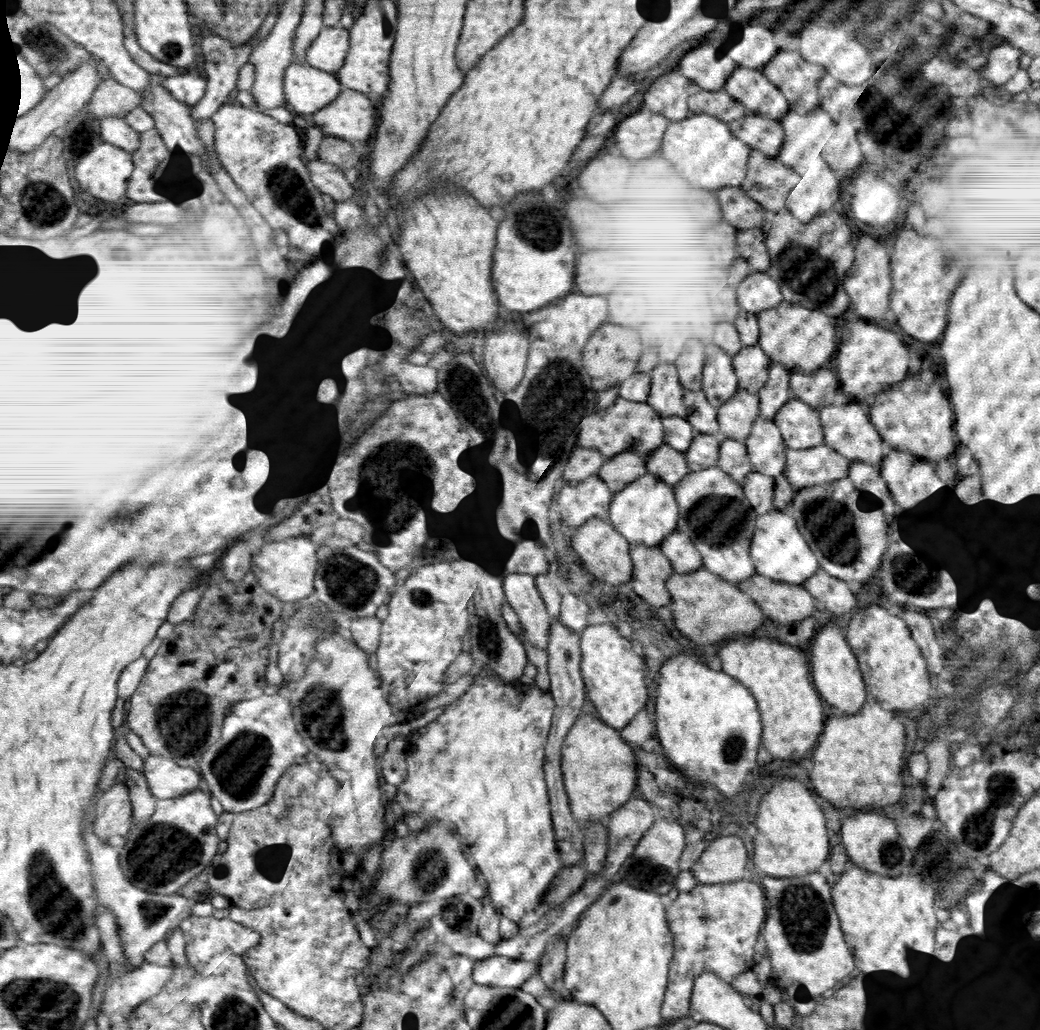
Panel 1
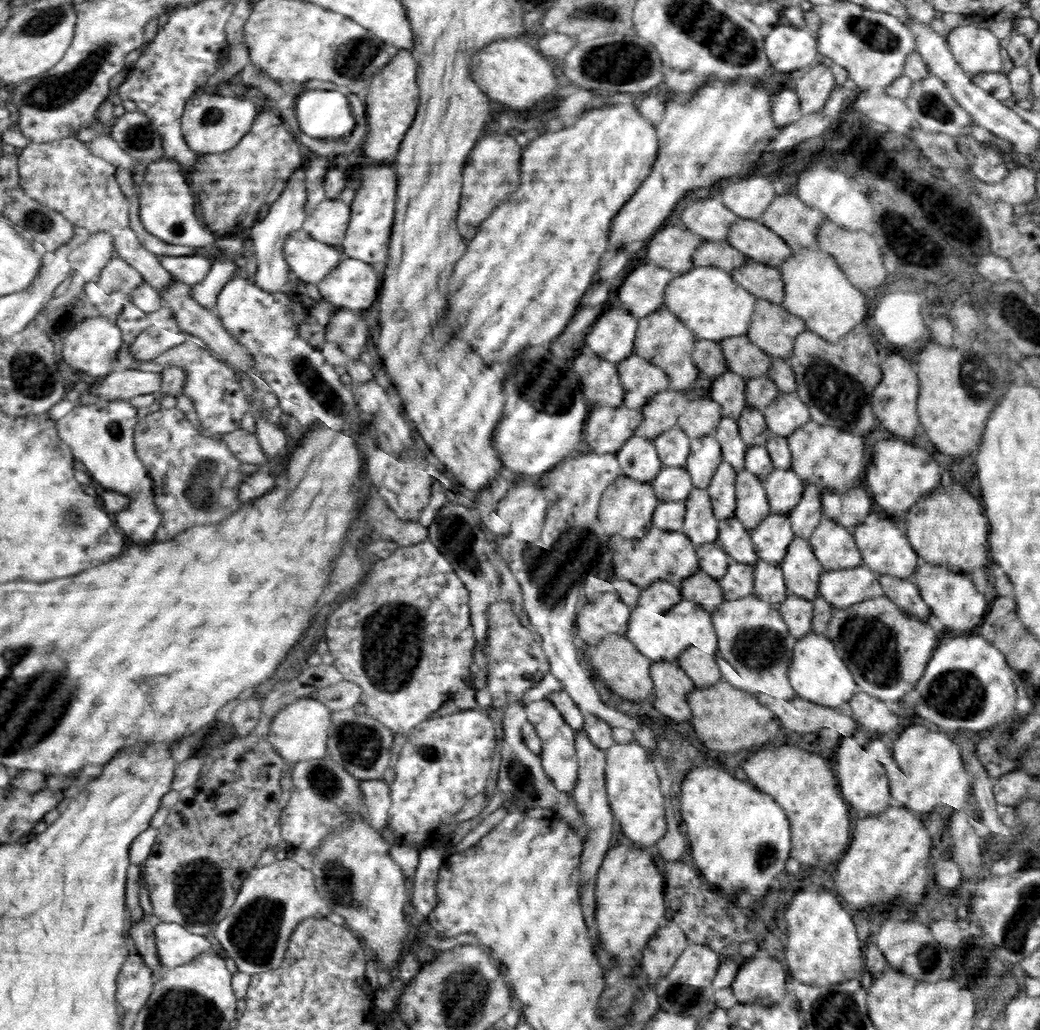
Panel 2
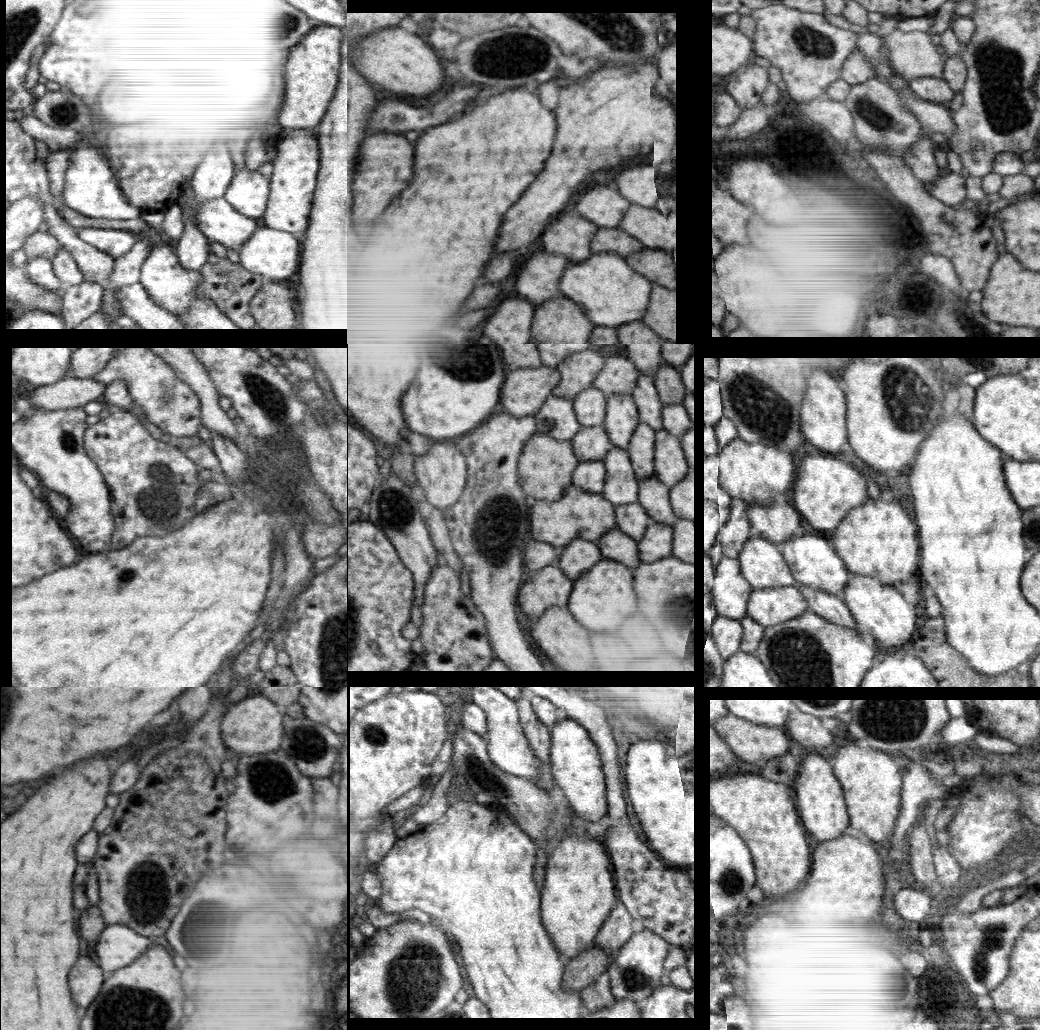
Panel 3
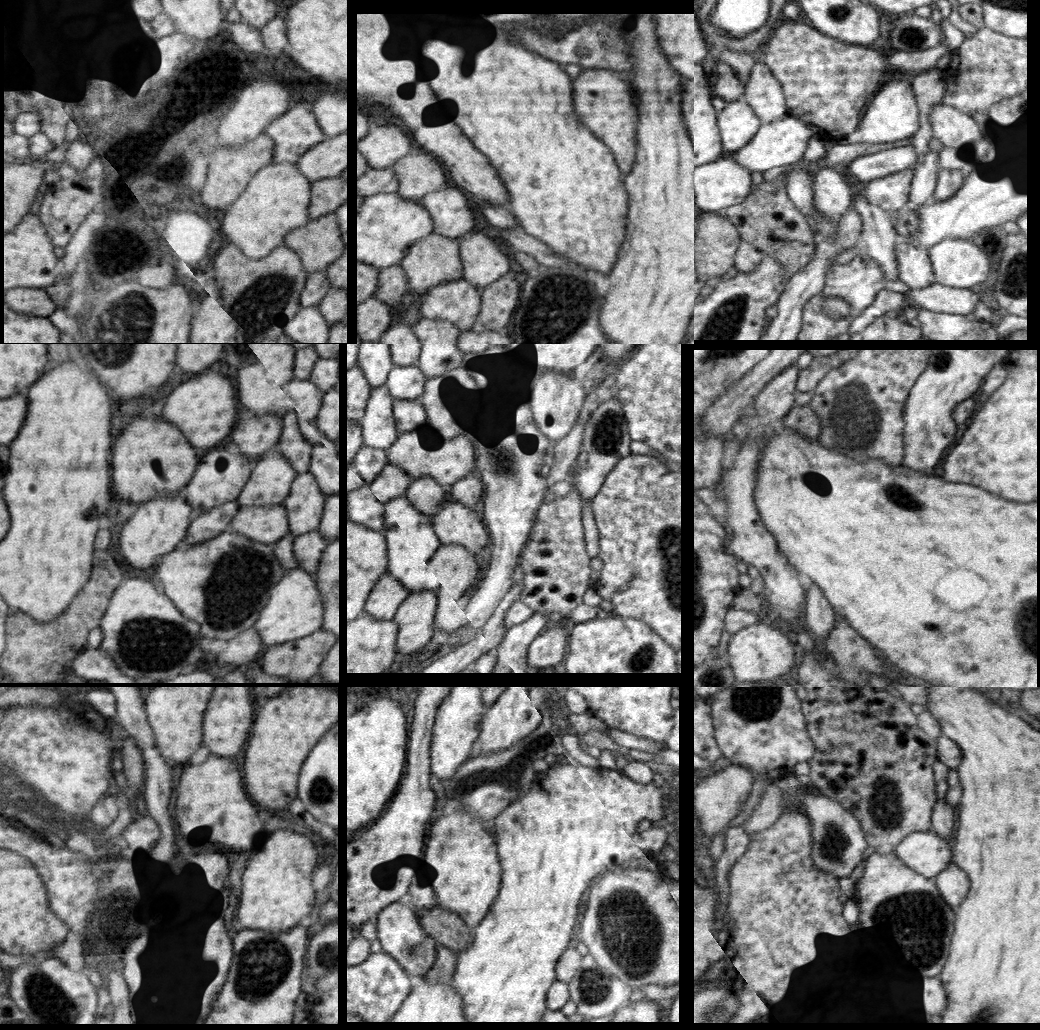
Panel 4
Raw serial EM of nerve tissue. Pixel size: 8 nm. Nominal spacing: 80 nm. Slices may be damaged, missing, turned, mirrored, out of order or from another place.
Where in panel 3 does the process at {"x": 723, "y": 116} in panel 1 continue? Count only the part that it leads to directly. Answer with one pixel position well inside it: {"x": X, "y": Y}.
{"x": 615, "y": 241}

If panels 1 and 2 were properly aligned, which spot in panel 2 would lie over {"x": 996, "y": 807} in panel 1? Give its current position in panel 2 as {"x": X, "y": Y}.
{"x": 1029, "y": 912}

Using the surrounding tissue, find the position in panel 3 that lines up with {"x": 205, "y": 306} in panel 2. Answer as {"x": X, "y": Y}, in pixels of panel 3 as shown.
{"x": 128, "y": 280}

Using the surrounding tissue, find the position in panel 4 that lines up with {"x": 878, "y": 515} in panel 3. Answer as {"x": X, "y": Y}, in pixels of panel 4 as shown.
{"x": 150, "y": 444}

